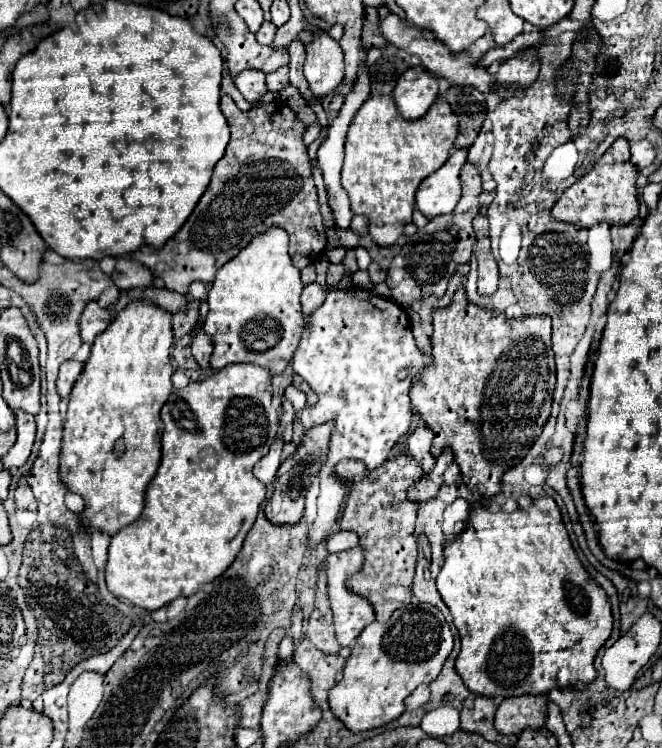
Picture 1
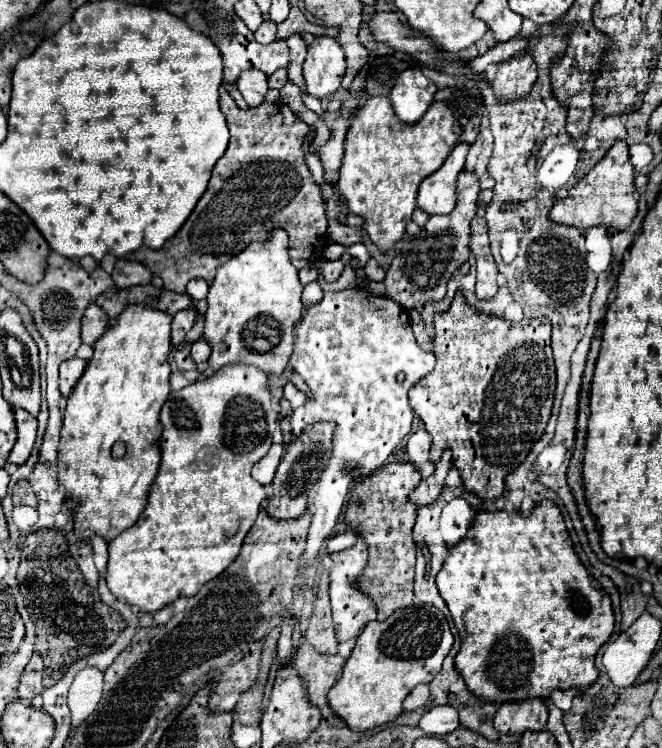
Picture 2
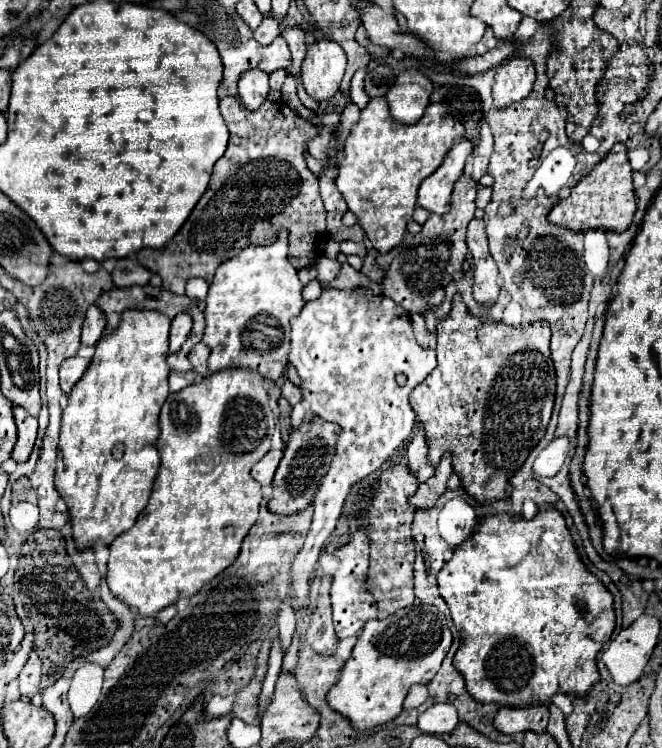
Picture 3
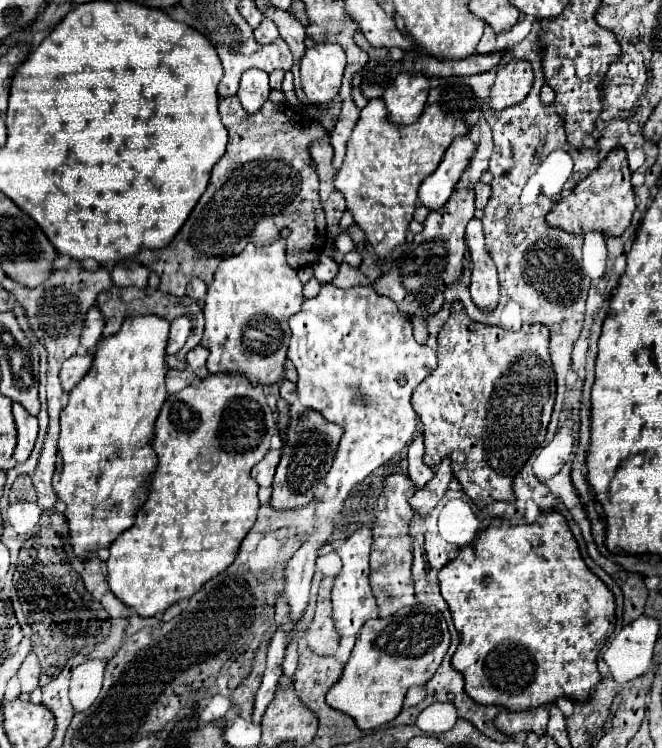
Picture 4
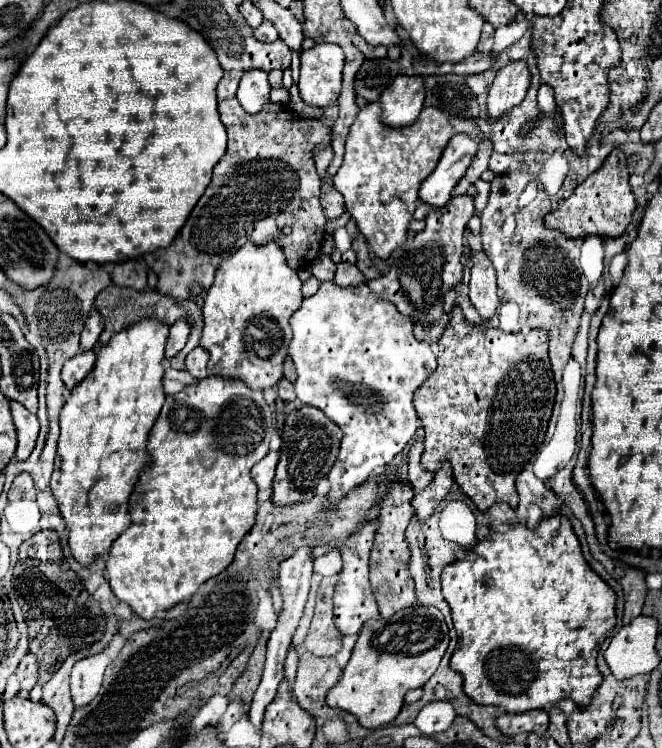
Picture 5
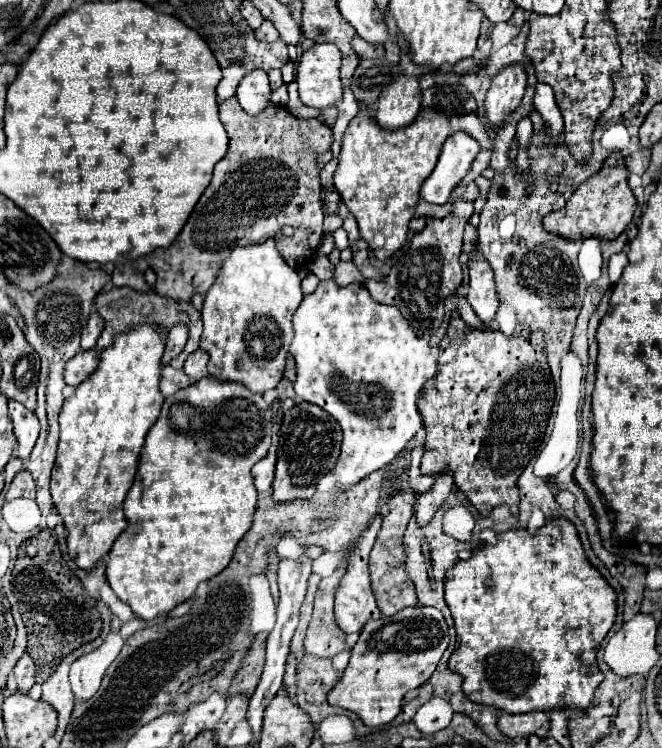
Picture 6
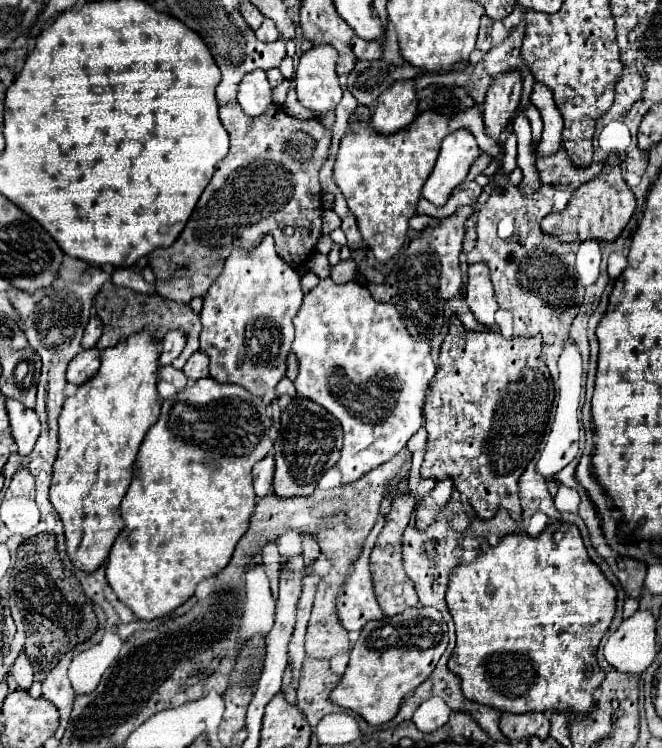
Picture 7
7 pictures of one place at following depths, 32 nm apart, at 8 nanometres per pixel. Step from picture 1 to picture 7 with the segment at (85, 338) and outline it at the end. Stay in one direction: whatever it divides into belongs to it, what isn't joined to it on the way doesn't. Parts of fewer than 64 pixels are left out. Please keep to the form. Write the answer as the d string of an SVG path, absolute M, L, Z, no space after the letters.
M90 318L86 330L84 330L84 338L82 338L82 348L88 350L88 348L94 348L98 344L102 336L102 322L100 318Z

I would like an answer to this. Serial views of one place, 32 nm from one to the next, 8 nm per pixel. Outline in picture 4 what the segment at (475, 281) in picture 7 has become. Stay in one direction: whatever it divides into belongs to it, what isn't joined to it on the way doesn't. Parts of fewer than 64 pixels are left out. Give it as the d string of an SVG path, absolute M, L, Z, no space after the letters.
M472 218L466 228L466 244L472 258L470 296L480 312L490 314L498 306L498 276L492 258L484 248L484 234L480 218Z

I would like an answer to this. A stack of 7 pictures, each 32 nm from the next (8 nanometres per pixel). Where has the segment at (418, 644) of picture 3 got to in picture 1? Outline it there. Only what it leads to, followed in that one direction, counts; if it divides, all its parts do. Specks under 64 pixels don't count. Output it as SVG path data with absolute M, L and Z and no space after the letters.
M432 604L398 608L388 622L372 622L356 638L344 666L344 678L330 690L330 710L352 732L380 728L404 712L404 698L418 686L430 684L442 670L454 646L444 614Z

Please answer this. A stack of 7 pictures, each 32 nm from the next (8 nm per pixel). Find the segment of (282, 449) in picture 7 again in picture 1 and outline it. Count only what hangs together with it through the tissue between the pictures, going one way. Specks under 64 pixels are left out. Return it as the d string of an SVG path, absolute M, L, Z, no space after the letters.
M320 424L316 428L308 428L302 436L302 442L296 446L294 454L288 456L280 464L278 474L274 478L274 494L266 502L266 508L264 508L264 514L268 516L270 522L274 522L274 524L294 524L296 520L300 520L300 516L304 512L308 486L310 486L312 478L318 476L324 462L328 460L328 436L330 436L330 432L332 432L332 424Z

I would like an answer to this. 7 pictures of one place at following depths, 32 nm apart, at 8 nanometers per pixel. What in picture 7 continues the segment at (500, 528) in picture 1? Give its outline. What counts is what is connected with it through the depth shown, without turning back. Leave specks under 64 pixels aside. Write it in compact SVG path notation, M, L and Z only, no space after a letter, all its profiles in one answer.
M550 522L538 538L508 534L496 548L480 552L470 564L454 568L446 592L448 610L456 624L456 648L448 660L452 674L460 676L468 700L500 712L574 712L590 714L594 690L604 680L596 662L600 638L616 612L616 588L586 552L574 524Z

